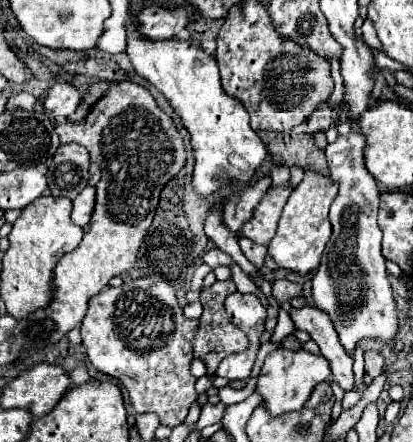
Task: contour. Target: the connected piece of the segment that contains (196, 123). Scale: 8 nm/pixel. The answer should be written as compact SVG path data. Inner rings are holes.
M132 17L126 23L126 37L128 37L128 57L140 77L156 85L164 97L170 101L174 111L182 117L184 127L192 135L194 147L194 189L198 195L206 197L222 187L222 177L236 179L240 183L248 183L256 171L256 167L266 159L266 147L252 131L248 123L248 111L236 97L230 97L222 85L218 75L216 57L206 53L198 43L186 39L164 39L154 41L146 39L138 31L138 19ZM236 153L238 157L230 159Z

